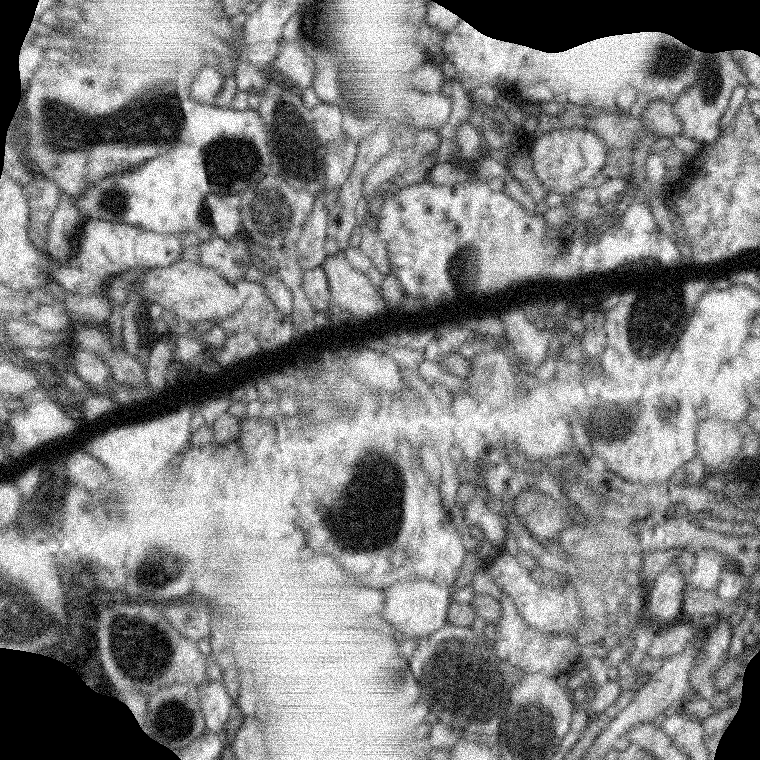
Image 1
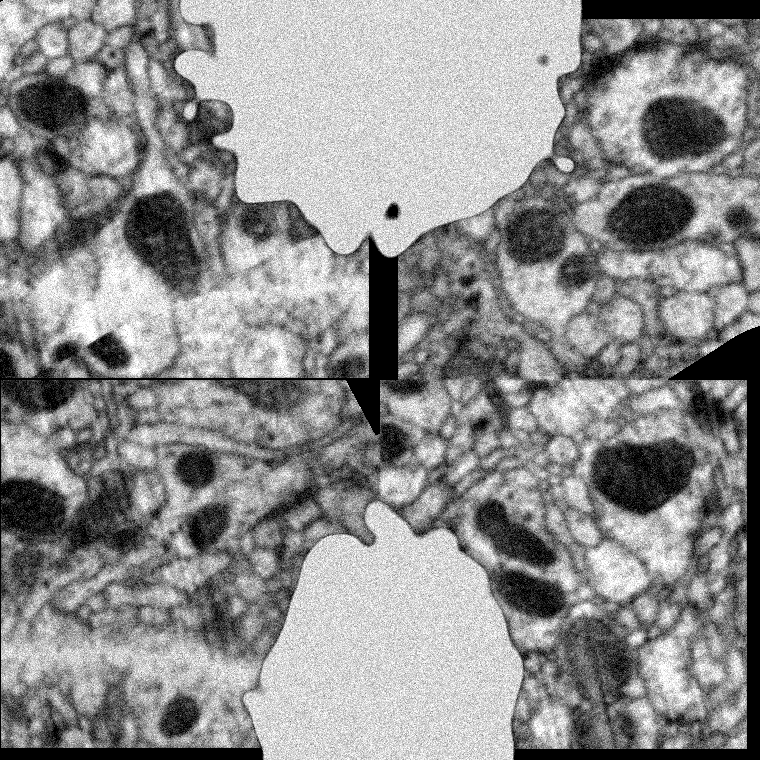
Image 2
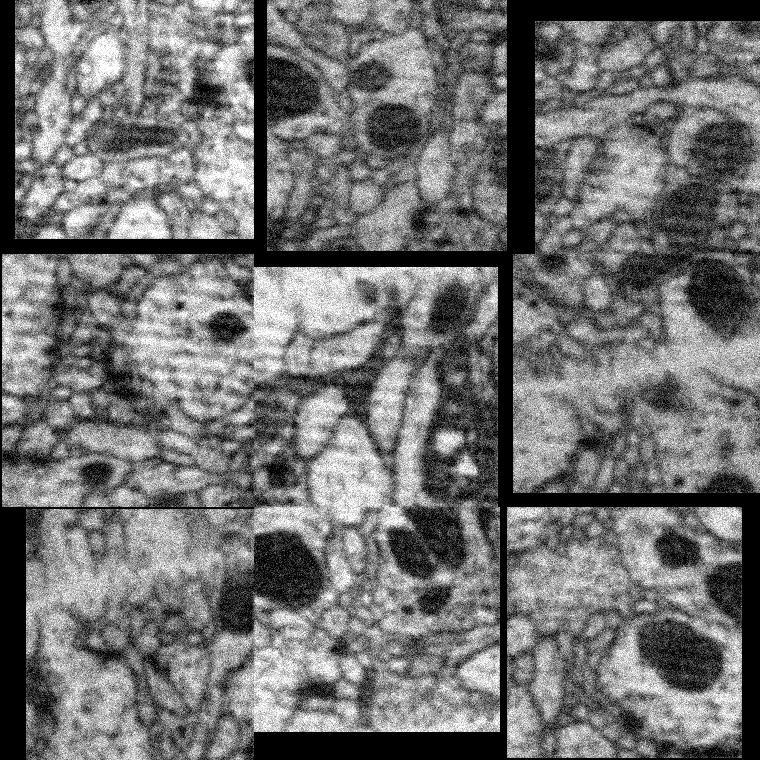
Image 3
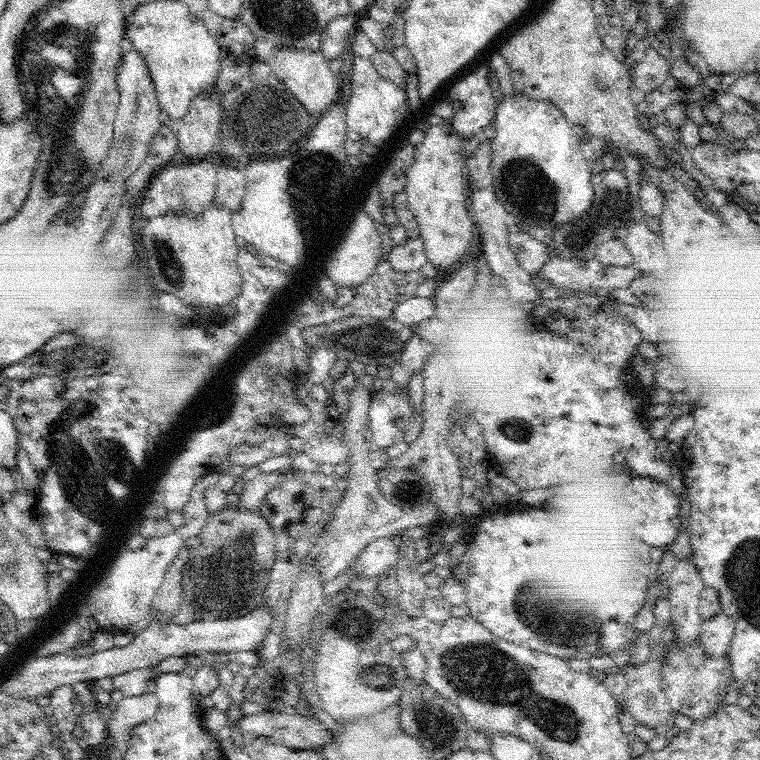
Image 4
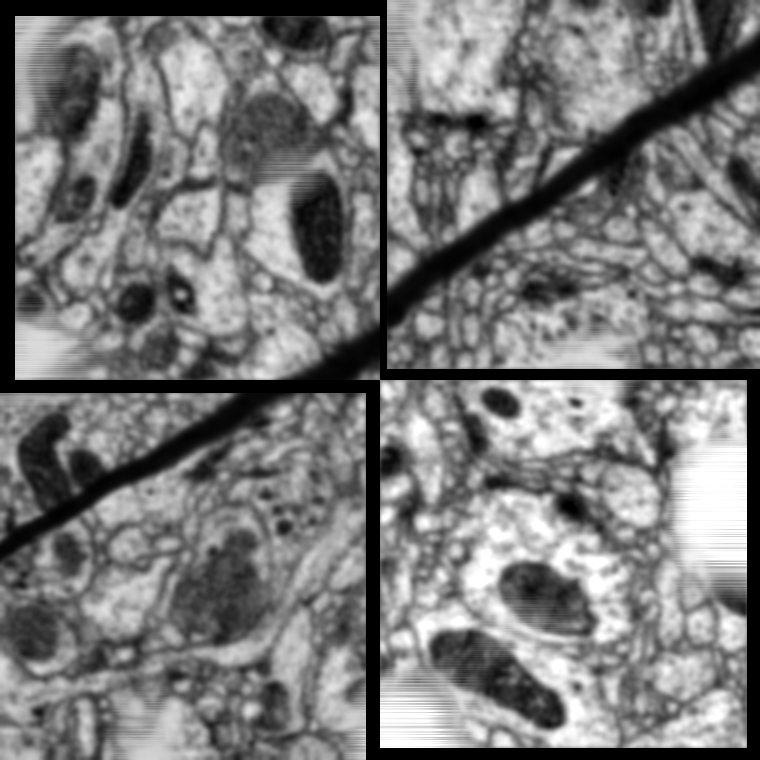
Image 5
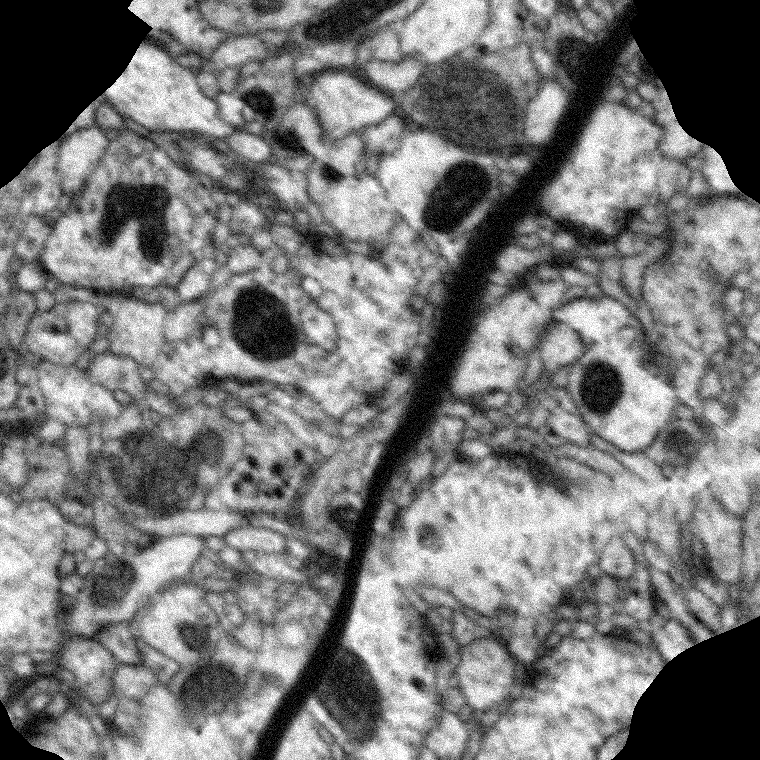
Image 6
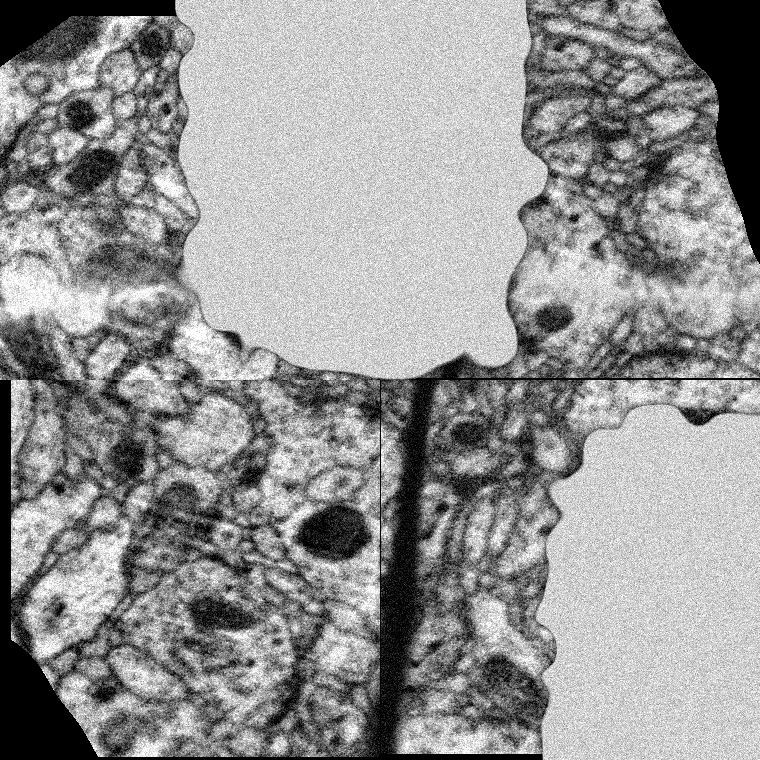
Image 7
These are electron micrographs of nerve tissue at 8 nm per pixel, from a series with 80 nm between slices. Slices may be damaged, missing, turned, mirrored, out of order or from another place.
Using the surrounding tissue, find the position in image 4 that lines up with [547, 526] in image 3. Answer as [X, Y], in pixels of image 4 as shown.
[687, 739]

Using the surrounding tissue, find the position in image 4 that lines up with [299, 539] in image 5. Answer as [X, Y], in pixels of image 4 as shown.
[311, 536]

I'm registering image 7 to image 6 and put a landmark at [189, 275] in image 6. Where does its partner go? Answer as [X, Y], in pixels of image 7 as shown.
[278, 590]

